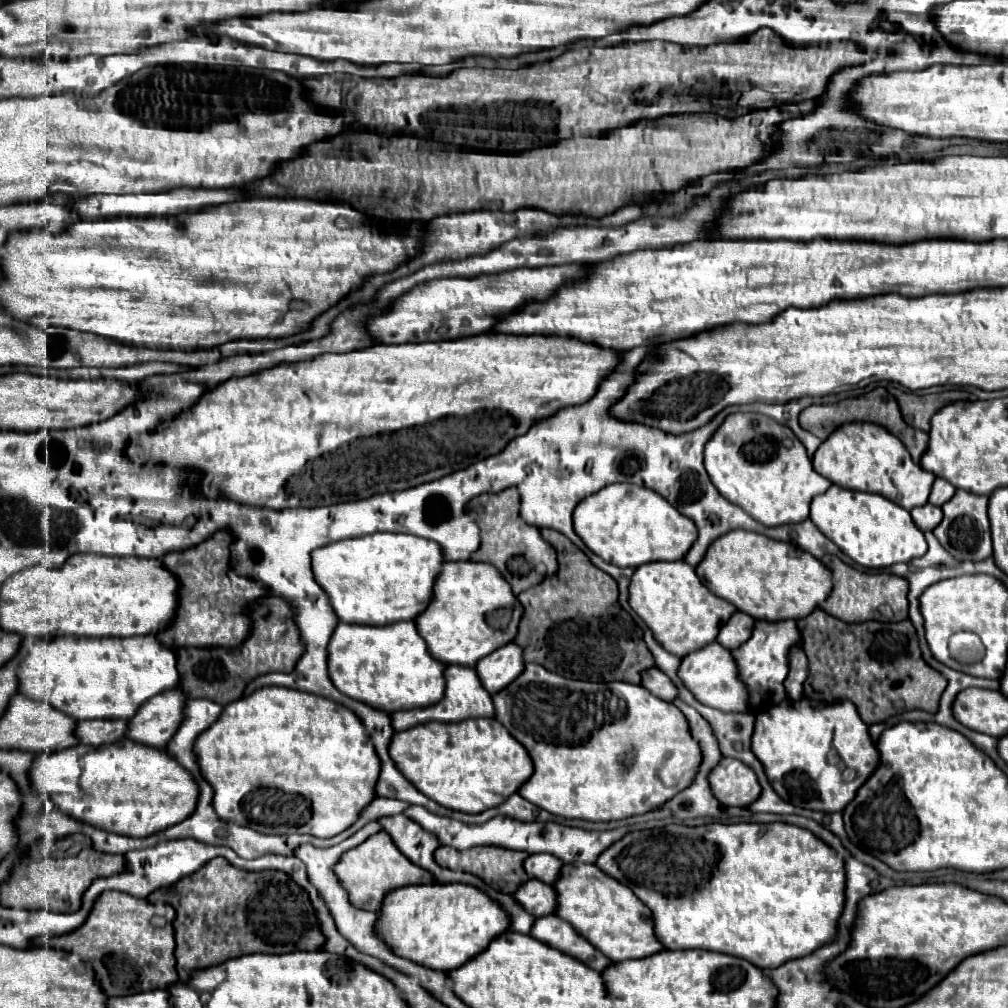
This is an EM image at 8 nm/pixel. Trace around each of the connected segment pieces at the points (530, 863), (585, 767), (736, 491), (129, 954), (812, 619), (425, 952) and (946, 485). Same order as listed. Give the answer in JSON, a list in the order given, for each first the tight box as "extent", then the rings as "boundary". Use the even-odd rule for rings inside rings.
[{"extent":[524,854,562,884],"boundary":[[[532,854],[532,856],[526,858],[524,868],[534,878],[538,878],[546,884],[554,884],[560,878],[562,862],[552,854]]]},{"extent":[494,664,702,822],"boundary":[[[526,664],[526,670],[518,680],[514,680],[506,690],[494,696],[496,704],[496,720],[500,720],[508,732],[528,750],[534,762],[532,778],[522,784],[518,790],[528,802],[536,804],[550,814],[564,818],[582,818],[592,822],[610,822],[624,820],[630,816],[646,814],[658,810],[676,796],[680,790],[692,784],[700,762],[702,750],[694,736],[690,734],[690,726],[686,716],[670,702],[664,702],[650,694],[644,686],[628,684],[628,682],[610,682],[610,684],[588,684],[580,680],[568,680],[560,674],[548,672],[538,664]],[[620,712],[620,740],[588,740],[584,738],[588,728],[606,730],[606,726],[614,724]],[[634,752],[628,768],[622,766],[622,758]]]},{"extent":[704,412,832,526],"boundary":[[[736,412],[724,420],[704,448],[704,464],[718,492],[766,526],[806,520],[812,498],[832,486],[812,468],[804,444],[788,426],[754,412]]]},{"extent":[52,892,178,996],"boundary":[[[104,892],[96,900],[88,920],[72,934],[52,938],[52,946],[68,948],[84,962],[90,962],[96,970],[102,990],[108,996],[130,996],[154,988],[168,988],[170,984],[178,982],[172,920],[174,908],[168,904],[156,906],[124,892]],[[154,916],[164,916],[168,924],[164,928],[152,926],[150,920]]]},{"extent":[798,610,948,724],"boundary":[[[814,610],[810,616],[798,620],[798,628],[804,638],[804,652],[810,662],[810,674],[806,680],[806,696],[822,702],[838,702],[850,700],[856,704],[862,720],[866,724],[884,722],[904,710],[926,710],[936,712],[940,704],[940,696],[948,686],[946,678],[930,668],[920,652],[920,642],[916,636],[916,628],[910,620],[904,622],[860,622],[846,624],[824,610]]]},{"extent":[378,884,508,972],"boundary":[[[426,884],[404,886],[384,898],[378,934],[398,956],[450,972],[488,948],[488,942],[508,928],[508,912],[482,890],[470,884]]]},{"extent":[928,478,956,506],"boundary":[[[936,478],[928,502],[934,504],[934,506],[942,506],[944,502],[948,502],[948,500],[954,496],[954,492],[956,492],[956,488],[954,488],[948,480],[944,480],[944,478]]]}]

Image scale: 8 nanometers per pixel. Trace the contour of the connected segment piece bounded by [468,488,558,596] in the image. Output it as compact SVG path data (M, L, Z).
M508 488L498 494L476 496L468 504L468 514L476 516L476 522L482 530L482 544L472 554L472 560L494 564L510 582L516 596L526 590L526 582L528 588L532 588L540 584L546 576L556 574L556 550L540 536L540 530L536 526L530 526L520 518L520 492L516 488Z

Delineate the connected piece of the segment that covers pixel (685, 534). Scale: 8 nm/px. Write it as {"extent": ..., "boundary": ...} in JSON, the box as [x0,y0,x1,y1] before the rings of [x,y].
{"extent":[574,484,698,568],"boundary":[[[610,484],[598,494],[584,498],[574,510],[574,530],[594,554],[620,568],[638,568],[644,562],[656,560],[682,560],[698,538],[696,524],[690,518],[682,516],[666,498],[662,498],[654,490],[636,484]]]}

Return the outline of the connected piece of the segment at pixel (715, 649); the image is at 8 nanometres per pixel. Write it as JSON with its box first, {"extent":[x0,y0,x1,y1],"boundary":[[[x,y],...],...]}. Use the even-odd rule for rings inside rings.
{"extent":[678,642,752,712],"boundary":[[[712,642],[706,648],[684,656],[678,676],[684,680],[688,690],[692,690],[692,694],[710,708],[724,712],[752,712],[748,704],[748,690],[738,678],[738,664],[732,658],[732,652],[718,642]]]}

